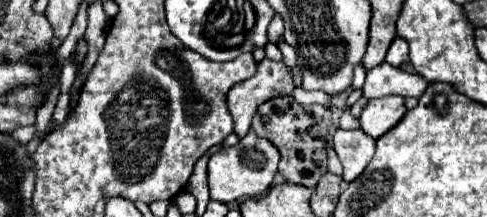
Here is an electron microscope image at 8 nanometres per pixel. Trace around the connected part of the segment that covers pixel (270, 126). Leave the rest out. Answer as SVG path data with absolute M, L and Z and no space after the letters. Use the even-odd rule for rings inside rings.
M290 96L282 98L272 98L264 102L254 120L252 120L252 130L260 136L270 140L278 150L280 150L280 166L278 172L292 184L302 184L308 188L316 188L318 180L328 172L328 158L324 144L328 140L328 126L330 126L330 110L320 104L310 104L302 106L294 102Z

